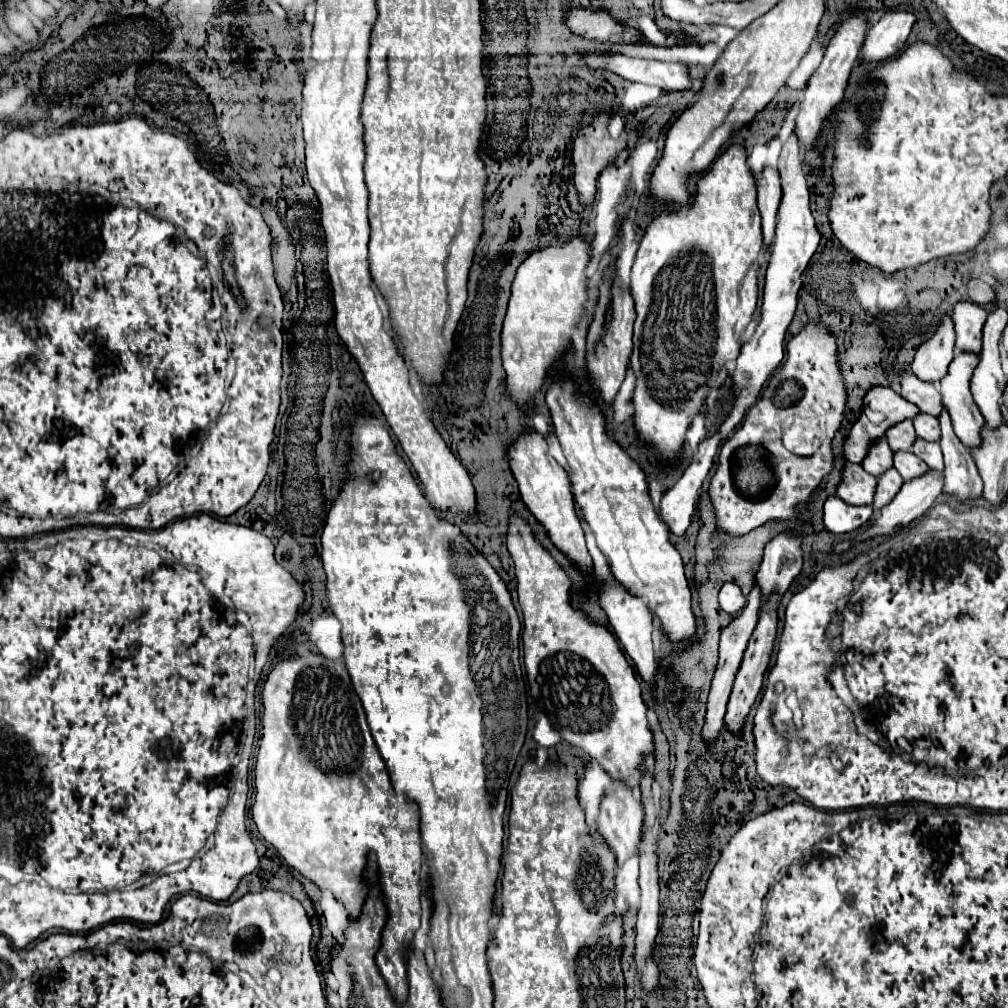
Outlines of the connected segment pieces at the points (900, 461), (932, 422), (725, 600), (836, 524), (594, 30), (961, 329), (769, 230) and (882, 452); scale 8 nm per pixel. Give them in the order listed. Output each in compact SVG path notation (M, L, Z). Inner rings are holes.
M896 451L894 453L894 467L898 469L898 473L908 481L914 477L920 477L926 471L926 463L920 461L914 453L910 451Z
M918 413L914 419L914 429L916 429L916 435L926 439L926 441L938 441L938 419L928 415L928 413Z
M726 581L726 583L722 585L722 589L720 589L720 607L722 607L726 613L736 615L736 613L742 609L744 603L746 603L746 599L744 599L738 583Z
M830 495L824 503L824 527L830 533L848 533L862 527L872 513L872 507L854 507L844 503L840 497Z
M580 5L568 13L566 23L572 33L584 35L586 39L594 39L598 43L638 43L640 41L634 29L622 27L608 13L588 11Z
M958 301L952 309L952 321L956 327L956 349L958 351L980 351L982 327L988 311L972 301Z
M764 169L762 177L766 179L766 187L758 189L758 209L762 215L764 249L770 249L774 241L774 231L776 231L776 213L782 199L782 185L776 169Z
M878 439L868 447L864 461L860 463L870 475L878 477L892 467L892 449L886 445L886 439Z

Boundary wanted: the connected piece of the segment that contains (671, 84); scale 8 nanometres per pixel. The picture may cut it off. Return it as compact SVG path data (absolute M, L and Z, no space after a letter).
M592 53L586 59L586 65L592 69L610 69L624 77L626 81L640 81L646 85L656 85L664 91L688 89L690 87L690 73L678 61L652 61L652 59L638 59L628 55L612 55L602 57Z

